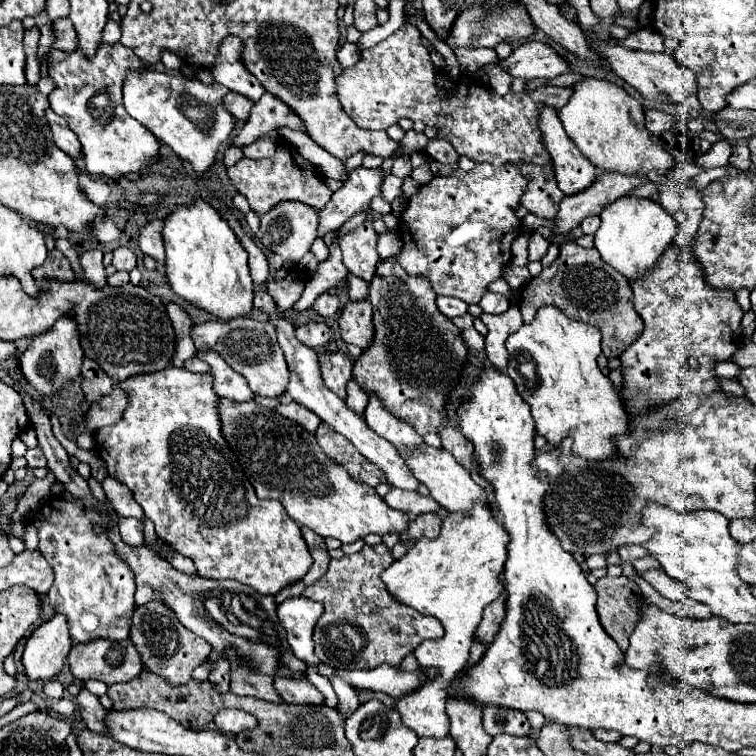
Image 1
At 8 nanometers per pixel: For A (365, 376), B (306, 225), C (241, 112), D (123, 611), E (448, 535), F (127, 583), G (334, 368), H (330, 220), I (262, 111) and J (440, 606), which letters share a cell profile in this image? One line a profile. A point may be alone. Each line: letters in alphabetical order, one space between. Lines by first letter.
A
B
C
D F
E J
G
H
I

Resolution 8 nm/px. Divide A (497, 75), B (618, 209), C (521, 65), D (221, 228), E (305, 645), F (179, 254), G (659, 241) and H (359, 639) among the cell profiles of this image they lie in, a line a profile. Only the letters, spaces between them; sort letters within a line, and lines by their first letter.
A
B G
C
D F
E
H

